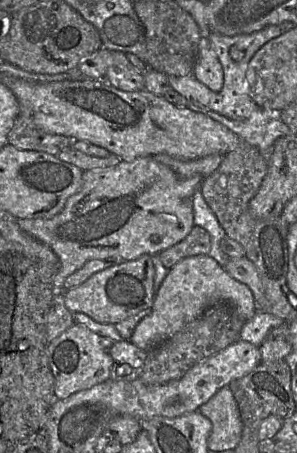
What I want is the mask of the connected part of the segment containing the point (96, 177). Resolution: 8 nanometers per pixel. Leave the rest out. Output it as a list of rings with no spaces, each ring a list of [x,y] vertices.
[[[151,156],[121,160],[113,167],[83,171],[81,188],[67,199],[62,211],[55,216],[17,221],[24,232],[47,245],[59,258],[59,269],[53,280],[56,294],[63,291],[66,278],[89,260],[121,258],[132,261],[144,254],[159,254],[183,240],[195,225],[193,196],[203,179],[200,175],[181,178]]]

